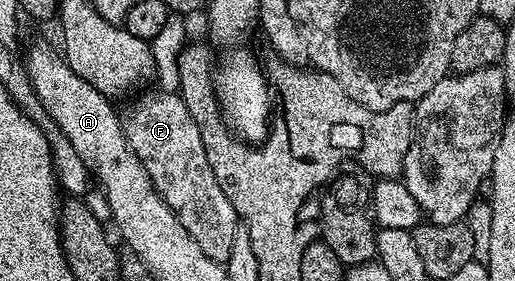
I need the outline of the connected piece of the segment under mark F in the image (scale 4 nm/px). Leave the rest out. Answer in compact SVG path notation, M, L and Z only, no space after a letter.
M154 88L139 93L121 111L127 144L146 166L155 188L207 257L226 262L240 231L240 219L214 175L203 149L202 134L179 93Z

